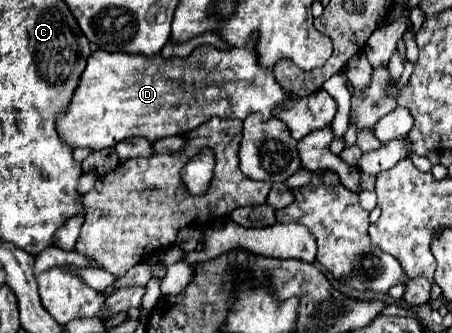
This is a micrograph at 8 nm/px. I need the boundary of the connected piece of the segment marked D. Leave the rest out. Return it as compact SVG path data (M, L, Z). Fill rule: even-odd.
M253 37L247 47L233 47L227 51L215 49L213 45L199 45L185 59L171 57L163 59L161 55L145 57L145 55L129 55L129 53L107 53L93 51L87 59L87 67L79 79L77 91L67 103L65 111L57 117L57 133L59 139L73 149L89 147L91 151L115 147L123 139L145 137L151 143L171 137L185 135L199 127L201 123L221 117L221 119L245 119L251 113L261 113L263 119L271 119L271 111L275 105L283 103L289 93L281 89L273 77L273 71L263 71L257 65L257 55L253 51Z

